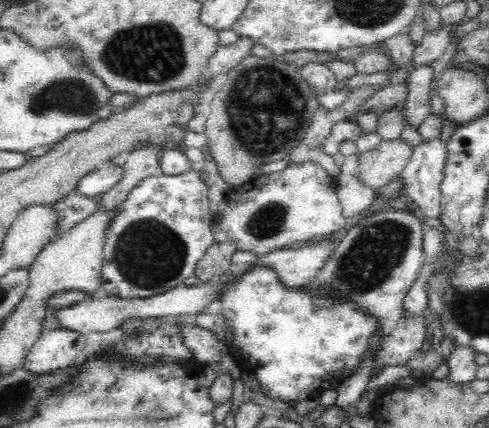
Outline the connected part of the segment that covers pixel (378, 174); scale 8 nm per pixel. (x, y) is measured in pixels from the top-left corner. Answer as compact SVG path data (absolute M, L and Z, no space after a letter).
M400 138L381 141L372 151L360 153L360 171L367 186L377 188L389 178L402 174L414 148Z

